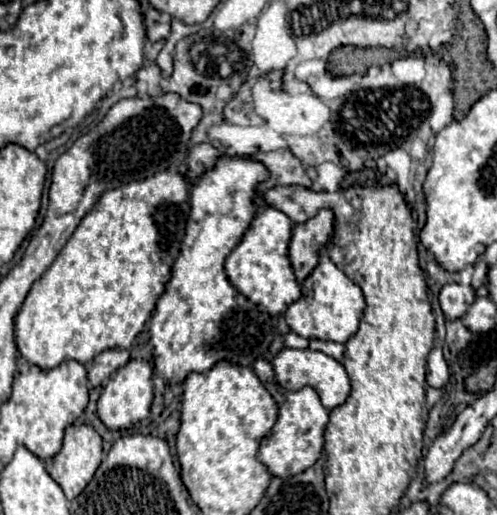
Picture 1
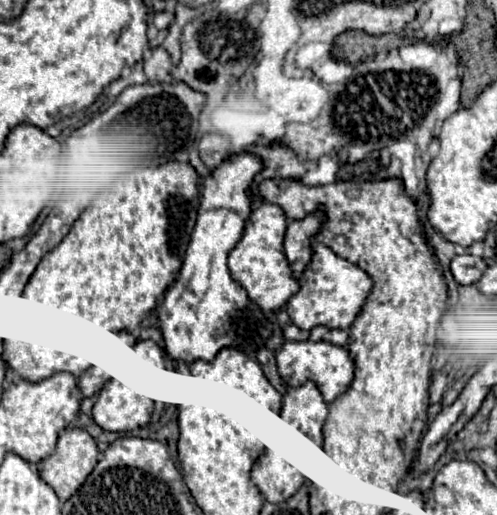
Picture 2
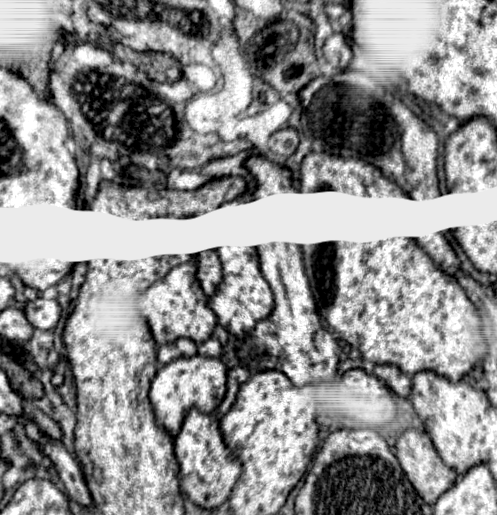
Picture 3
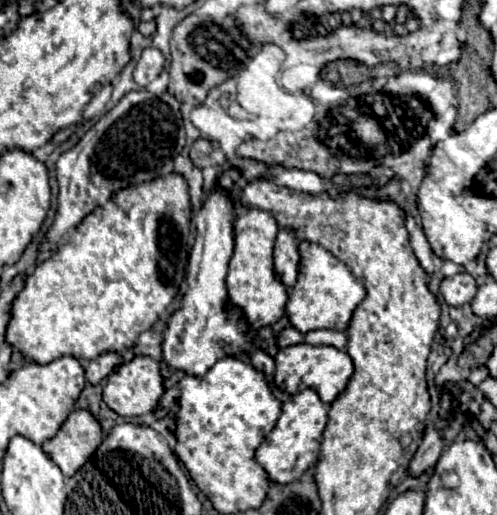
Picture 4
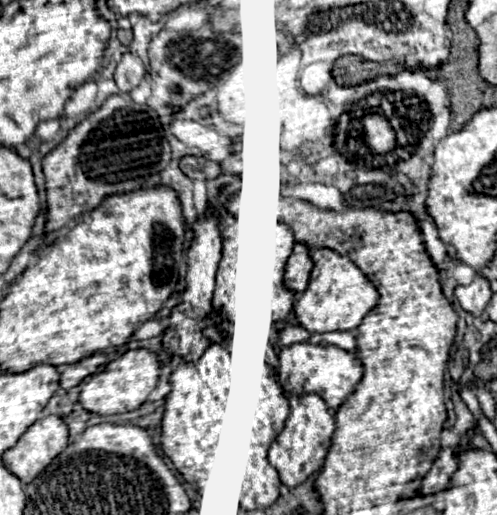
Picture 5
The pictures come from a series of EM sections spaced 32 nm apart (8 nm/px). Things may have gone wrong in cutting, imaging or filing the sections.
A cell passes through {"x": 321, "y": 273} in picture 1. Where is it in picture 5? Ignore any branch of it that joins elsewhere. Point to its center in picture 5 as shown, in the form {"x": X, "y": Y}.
{"x": 339, "y": 297}

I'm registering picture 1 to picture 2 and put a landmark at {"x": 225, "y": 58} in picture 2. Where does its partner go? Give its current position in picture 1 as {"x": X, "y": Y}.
{"x": 217, "y": 75}

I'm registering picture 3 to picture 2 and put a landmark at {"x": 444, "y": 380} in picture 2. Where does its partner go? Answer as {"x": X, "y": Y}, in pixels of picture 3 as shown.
{"x": 61, "y": 416}

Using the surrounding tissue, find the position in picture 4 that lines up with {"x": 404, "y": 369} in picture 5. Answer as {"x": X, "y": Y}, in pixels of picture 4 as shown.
{"x": 388, "y": 361}

